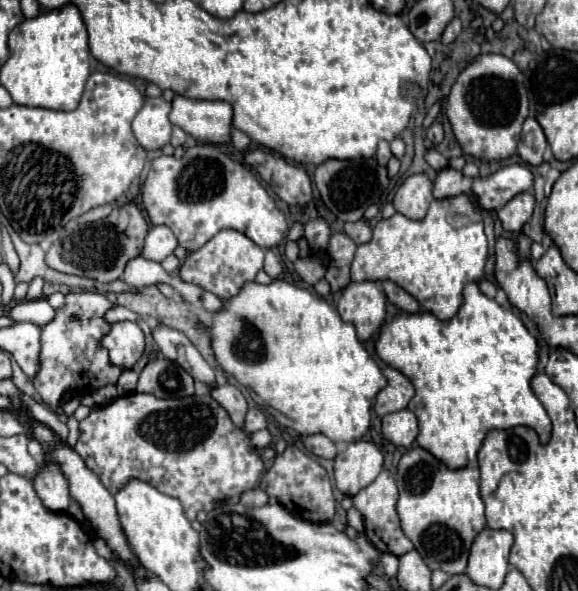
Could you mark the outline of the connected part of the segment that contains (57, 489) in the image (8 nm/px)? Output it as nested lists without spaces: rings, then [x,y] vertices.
[[[56,463],[44,465],[44,469],[40,471],[40,477],[36,477],[36,481],[34,481],[34,489],[46,509],[50,509],[54,513],[64,513],[68,509],[68,505],[70,505],[68,483]]]

